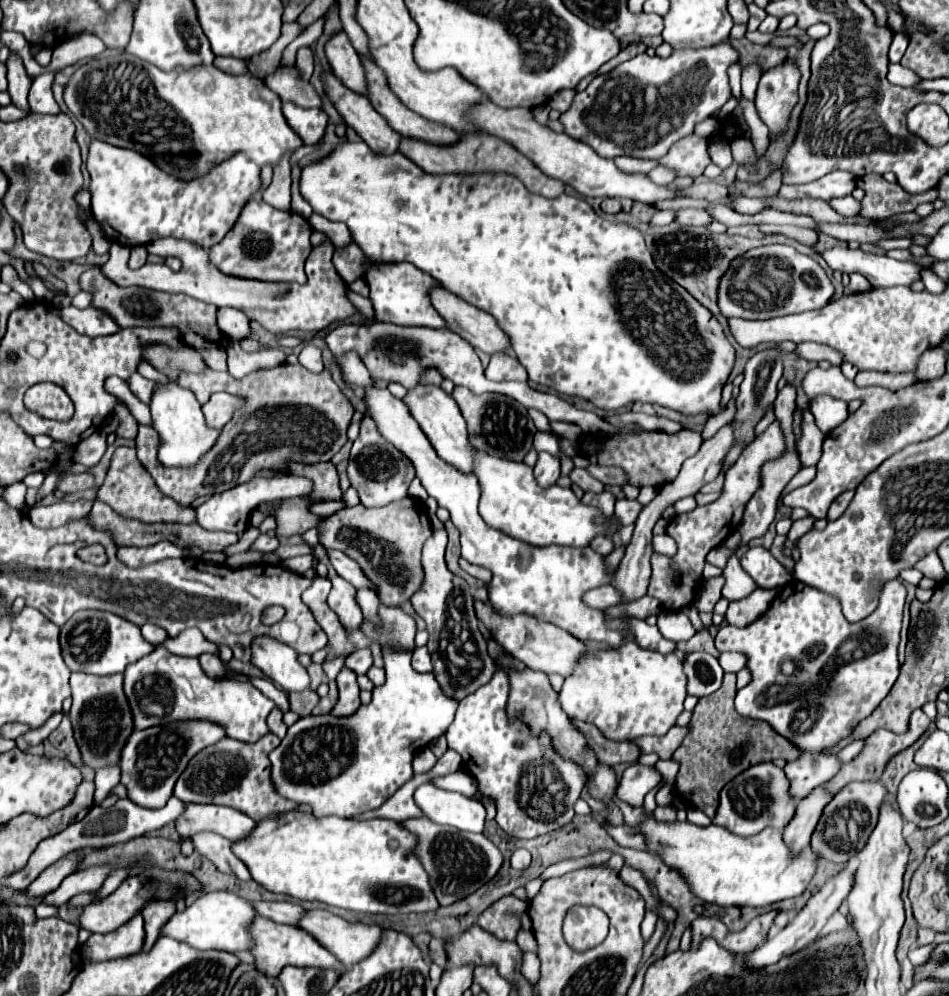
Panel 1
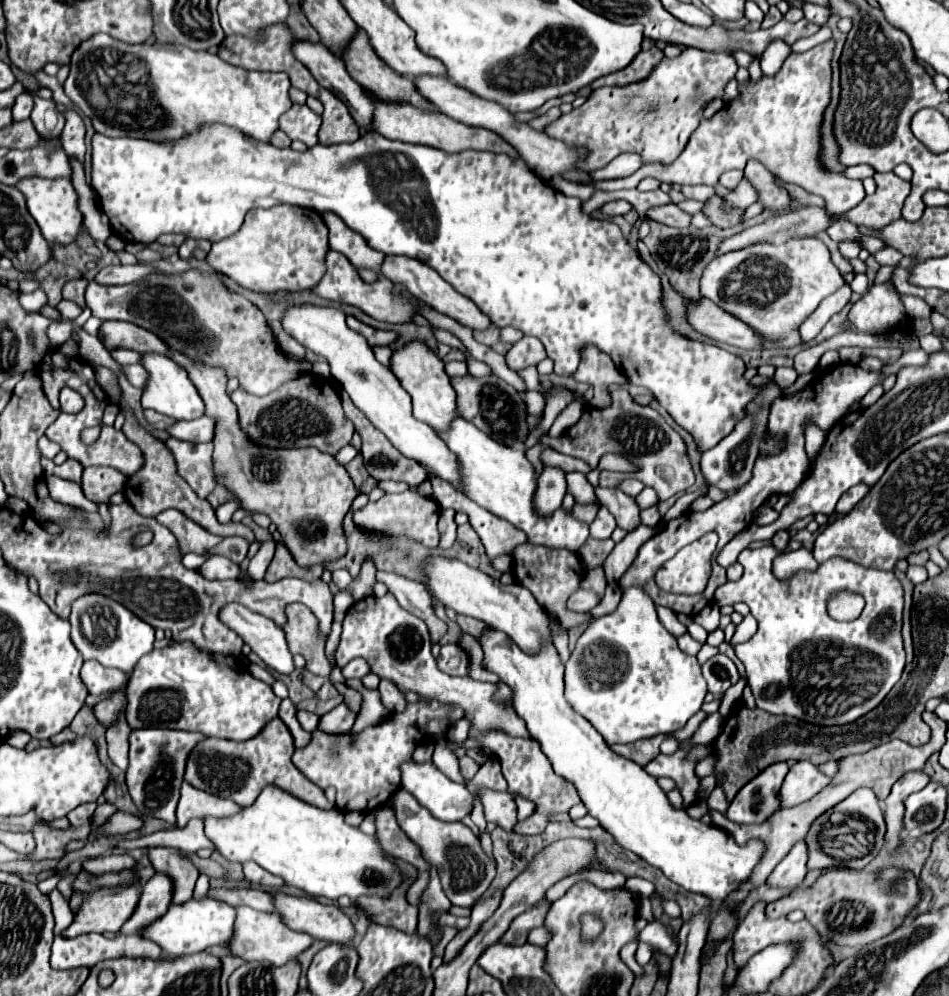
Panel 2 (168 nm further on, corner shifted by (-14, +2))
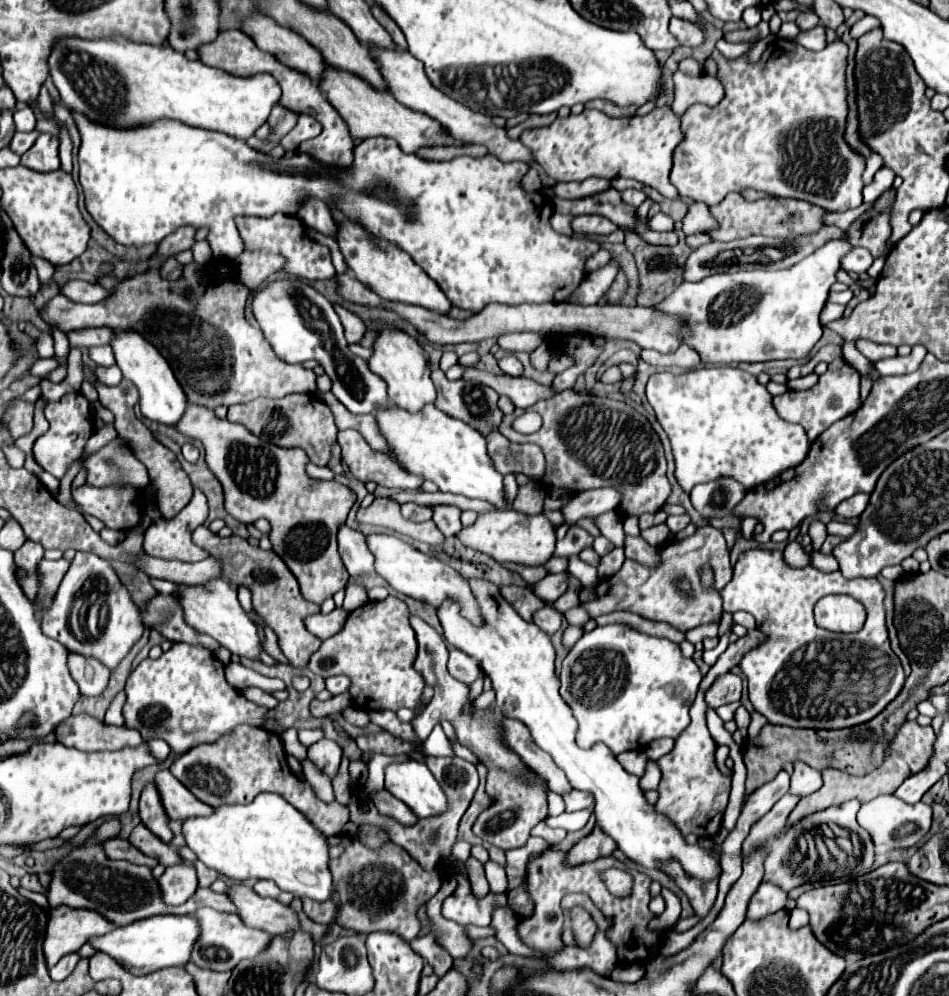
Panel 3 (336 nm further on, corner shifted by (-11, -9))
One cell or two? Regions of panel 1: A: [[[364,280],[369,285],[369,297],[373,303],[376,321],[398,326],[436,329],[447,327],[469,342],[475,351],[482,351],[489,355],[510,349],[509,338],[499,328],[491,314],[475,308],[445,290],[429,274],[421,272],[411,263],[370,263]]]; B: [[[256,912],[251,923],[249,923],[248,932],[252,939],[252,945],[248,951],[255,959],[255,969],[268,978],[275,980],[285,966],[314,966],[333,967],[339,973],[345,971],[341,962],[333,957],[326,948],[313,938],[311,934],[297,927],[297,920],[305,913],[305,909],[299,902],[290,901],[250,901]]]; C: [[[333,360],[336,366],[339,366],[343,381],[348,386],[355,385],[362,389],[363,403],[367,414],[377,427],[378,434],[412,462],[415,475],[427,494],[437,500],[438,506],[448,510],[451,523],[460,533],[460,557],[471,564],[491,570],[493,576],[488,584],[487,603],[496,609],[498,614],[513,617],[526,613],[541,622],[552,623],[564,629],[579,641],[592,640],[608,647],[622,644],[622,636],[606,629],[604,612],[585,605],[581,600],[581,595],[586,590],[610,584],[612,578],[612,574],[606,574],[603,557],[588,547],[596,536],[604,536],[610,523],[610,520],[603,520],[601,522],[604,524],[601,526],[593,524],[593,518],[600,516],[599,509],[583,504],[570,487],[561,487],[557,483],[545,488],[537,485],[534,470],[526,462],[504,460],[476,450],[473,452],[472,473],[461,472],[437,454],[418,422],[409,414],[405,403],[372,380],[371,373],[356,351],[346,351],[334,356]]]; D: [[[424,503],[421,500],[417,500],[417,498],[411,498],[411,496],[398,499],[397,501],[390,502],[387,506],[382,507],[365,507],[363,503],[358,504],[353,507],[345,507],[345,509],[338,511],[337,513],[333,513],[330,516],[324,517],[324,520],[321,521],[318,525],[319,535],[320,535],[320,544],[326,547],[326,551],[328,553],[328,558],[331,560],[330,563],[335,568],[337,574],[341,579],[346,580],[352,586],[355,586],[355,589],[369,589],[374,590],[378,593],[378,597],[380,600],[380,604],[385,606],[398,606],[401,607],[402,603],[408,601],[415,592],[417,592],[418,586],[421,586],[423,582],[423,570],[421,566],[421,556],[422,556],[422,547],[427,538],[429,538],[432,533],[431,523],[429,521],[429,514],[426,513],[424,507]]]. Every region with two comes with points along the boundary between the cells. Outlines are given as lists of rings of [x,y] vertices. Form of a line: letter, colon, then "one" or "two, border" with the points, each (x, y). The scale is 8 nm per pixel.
A: two, border (438, 284), (435, 284), (428, 291), (428, 297), (432, 307), (446, 326)
B: two, border (256, 915), (263, 915), (277, 922), (296, 925)
C: two, border (472, 472), (480, 490), (478, 513), (492, 527), (537, 546), (587, 546)
D: two, border (326, 549), (338, 549), (346, 553), (375, 585), (378, 592)

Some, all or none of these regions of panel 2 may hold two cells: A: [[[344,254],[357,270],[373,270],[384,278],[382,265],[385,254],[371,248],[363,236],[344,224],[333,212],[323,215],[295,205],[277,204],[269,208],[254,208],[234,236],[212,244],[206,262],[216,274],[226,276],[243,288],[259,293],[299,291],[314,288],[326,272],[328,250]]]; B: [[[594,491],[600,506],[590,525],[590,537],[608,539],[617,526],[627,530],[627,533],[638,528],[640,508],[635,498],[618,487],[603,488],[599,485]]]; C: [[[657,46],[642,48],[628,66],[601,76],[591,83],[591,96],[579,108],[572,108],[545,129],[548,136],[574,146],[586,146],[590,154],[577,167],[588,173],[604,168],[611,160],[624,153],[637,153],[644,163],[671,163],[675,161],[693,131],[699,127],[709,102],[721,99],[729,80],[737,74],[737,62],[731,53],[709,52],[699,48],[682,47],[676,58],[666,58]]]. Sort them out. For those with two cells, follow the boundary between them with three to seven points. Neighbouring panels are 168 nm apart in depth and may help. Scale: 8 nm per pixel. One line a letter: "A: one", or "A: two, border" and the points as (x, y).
A: two, border (322, 215), (321, 218), (327, 228), (327, 243), (330, 248)
B: two, border (600, 505), (602, 504), (607, 508), (617, 525)
C: two, border (663, 56), (652, 70), (638, 81), (620, 85), (603, 85), (592, 90)

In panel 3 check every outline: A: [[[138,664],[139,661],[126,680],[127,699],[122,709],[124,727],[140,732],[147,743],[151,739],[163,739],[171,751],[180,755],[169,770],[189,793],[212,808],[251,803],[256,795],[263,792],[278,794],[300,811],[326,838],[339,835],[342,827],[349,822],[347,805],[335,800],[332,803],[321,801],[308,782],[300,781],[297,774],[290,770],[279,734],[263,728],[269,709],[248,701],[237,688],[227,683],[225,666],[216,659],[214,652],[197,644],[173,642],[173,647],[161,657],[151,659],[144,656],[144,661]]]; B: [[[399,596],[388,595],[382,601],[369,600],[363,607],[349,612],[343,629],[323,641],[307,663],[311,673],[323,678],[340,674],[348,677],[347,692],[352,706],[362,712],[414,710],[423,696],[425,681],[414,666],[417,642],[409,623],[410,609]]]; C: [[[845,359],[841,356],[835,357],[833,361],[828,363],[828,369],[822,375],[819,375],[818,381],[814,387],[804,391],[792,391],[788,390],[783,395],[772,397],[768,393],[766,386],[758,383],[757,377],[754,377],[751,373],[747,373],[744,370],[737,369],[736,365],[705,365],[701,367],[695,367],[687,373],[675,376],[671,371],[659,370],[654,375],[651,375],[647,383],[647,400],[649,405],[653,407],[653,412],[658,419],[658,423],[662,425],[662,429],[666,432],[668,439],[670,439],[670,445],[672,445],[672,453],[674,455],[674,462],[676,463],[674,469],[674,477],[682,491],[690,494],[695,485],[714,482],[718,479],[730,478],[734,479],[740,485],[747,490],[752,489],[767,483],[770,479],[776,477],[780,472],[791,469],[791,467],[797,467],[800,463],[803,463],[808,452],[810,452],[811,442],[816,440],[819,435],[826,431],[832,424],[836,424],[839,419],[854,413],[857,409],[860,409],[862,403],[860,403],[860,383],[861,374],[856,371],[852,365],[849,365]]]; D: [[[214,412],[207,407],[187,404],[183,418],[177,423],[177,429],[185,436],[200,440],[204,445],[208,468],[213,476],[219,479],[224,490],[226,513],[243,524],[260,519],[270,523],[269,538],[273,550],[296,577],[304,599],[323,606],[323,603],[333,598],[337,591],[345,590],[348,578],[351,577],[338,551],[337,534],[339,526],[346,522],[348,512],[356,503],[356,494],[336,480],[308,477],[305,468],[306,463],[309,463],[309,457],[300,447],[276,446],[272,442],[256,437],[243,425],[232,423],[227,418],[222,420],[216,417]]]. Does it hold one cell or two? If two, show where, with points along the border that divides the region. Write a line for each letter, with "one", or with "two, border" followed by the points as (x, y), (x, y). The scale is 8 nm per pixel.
A: two, border (262, 726), (237, 725), (225, 736), (218, 737), (213, 742), (194, 746), (180, 755)
B: one
C: two, border (773, 397), (772, 406), (777, 413), (789, 422), (798, 423), (811, 441)
D: one

